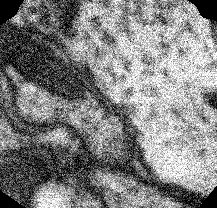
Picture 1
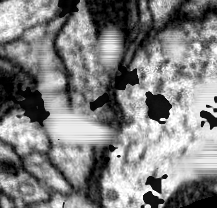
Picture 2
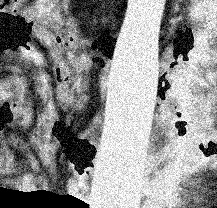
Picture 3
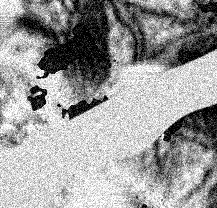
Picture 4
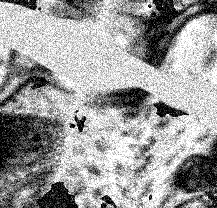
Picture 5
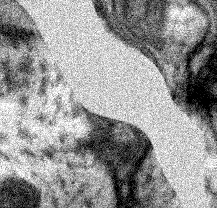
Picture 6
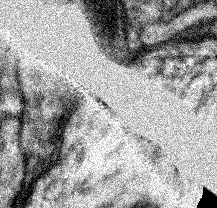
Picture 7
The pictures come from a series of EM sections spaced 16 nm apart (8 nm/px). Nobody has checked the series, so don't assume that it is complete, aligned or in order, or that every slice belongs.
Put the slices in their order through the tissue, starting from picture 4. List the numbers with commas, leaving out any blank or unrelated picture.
4, 1, 6, 5, 3, 7, 2

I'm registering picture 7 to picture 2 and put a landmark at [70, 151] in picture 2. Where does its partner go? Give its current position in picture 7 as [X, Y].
[4, 173]

